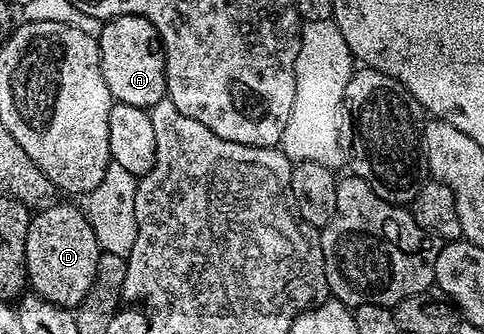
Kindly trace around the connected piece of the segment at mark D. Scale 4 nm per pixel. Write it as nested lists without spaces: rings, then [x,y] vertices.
[[[52,203],[36,212],[29,223],[29,235],[25,239],[25,259],[27,260],[27,279],[30,288],[38,296],[49,303],[74,310],[76,305],[89,295],[89,287],[93,287],[93,279],[97,275],[97,263],[101,250],[95,232],[87,214],[75,205],[58,205]]]

